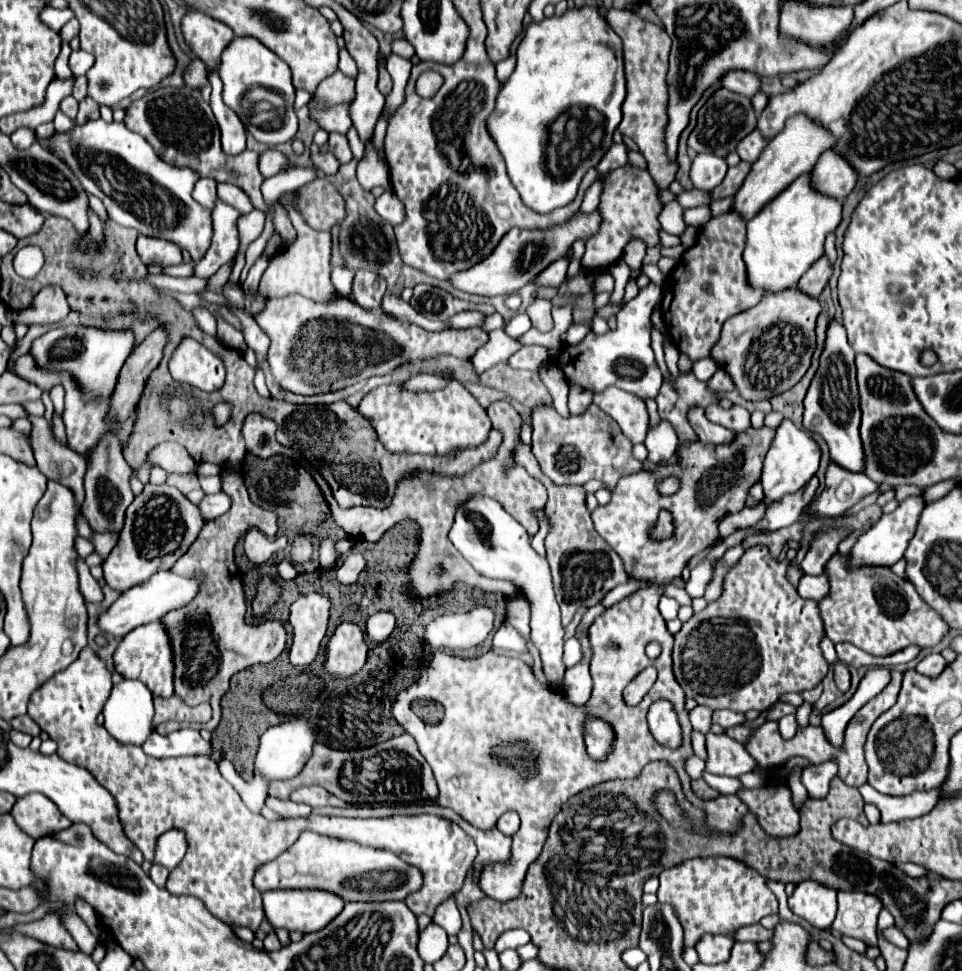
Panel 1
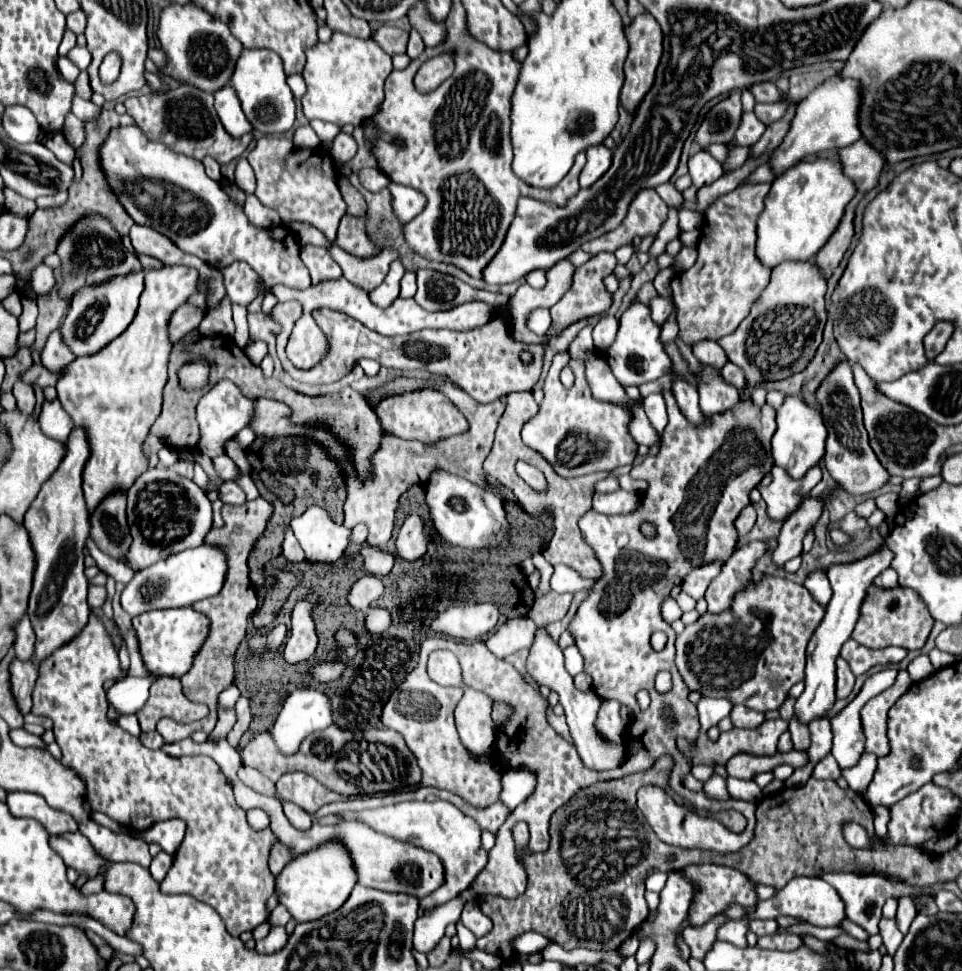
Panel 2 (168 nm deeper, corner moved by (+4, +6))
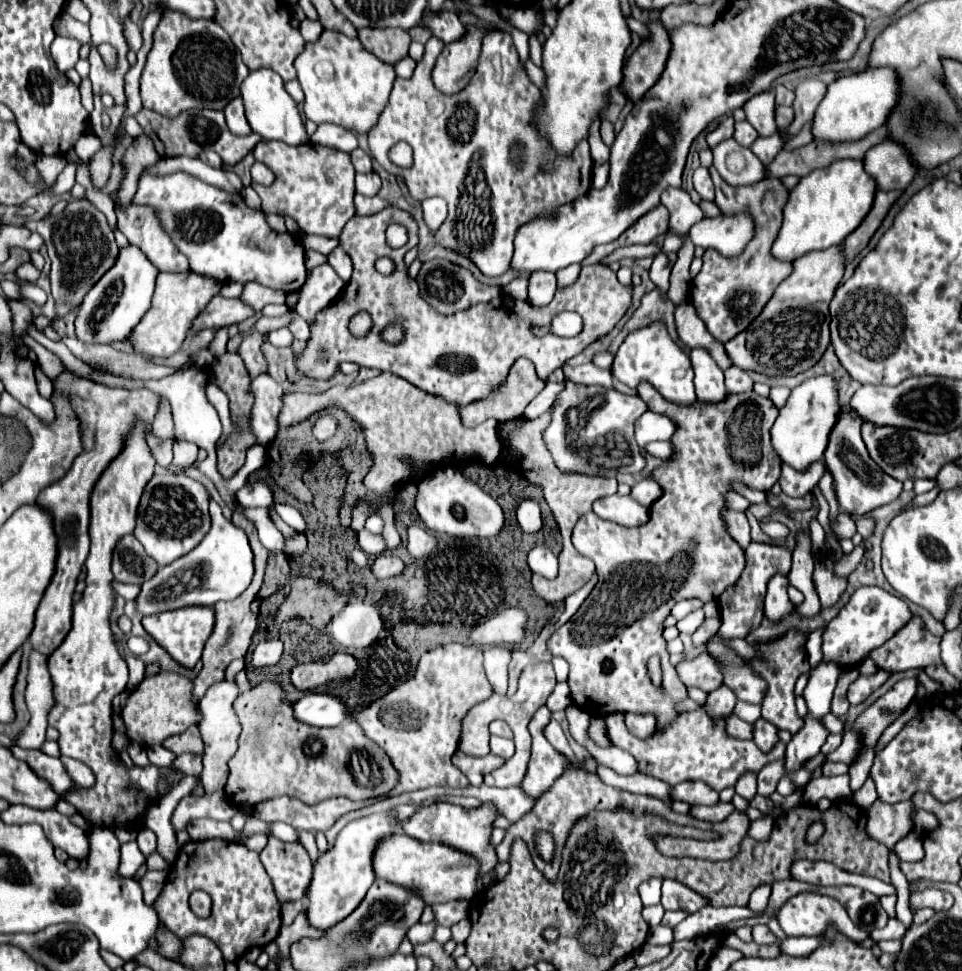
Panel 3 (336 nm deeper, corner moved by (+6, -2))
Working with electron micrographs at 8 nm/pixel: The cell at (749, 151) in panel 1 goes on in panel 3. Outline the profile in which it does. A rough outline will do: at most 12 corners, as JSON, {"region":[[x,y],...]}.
{"region":[[746,120],[736,122],[734,140],[750,148],[758,132]]}

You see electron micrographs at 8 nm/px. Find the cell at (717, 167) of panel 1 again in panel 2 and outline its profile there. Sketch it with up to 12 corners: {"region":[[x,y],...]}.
{"region":[[708,152],[688,160],[696,188],[722,176],[722,164]]}

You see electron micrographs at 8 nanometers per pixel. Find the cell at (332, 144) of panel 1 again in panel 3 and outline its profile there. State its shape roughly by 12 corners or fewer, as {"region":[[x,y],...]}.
{"region":[[364,150],[350,152],[356,172],[370,172],[372,160]]}

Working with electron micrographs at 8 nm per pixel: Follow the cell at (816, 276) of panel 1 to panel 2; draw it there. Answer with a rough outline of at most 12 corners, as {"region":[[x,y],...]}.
{"region":[[858,194],[846,214],[814,256],[826,278],[842,262],[854,238],[854,214],[864,194]]}

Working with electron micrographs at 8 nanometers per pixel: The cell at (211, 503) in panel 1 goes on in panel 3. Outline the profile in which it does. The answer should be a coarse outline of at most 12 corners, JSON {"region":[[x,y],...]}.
{"region":[[252,482],[236,492],[242,508],[266,508],[272,490],[266,482]]}

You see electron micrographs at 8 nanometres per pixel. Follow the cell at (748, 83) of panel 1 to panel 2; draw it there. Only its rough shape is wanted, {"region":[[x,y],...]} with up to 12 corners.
{"region":[[772,82],[754,84],[750,92],[756,102],[782,100]]}

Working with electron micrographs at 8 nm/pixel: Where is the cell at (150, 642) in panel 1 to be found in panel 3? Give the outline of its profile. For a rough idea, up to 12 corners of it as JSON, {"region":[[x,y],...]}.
{"region":[[202,606],[146,616],[142,626],[182,668],[212,634]]}

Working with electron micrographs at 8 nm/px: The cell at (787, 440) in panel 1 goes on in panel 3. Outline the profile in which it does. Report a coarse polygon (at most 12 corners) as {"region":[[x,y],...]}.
{"region":[[830,376],[796,386],[772,446],[798,472],[822,460],[840,408]]}

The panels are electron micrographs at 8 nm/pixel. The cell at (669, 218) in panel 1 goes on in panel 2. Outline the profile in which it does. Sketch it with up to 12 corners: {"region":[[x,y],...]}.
{"region":[[680,210],[680,230],[700,228],[704,214],[696,210]]}

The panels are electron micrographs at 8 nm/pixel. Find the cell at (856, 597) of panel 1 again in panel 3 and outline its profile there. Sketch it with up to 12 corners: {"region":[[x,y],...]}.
{"region":[[914,614],[868,658],[890,672],[940,664],[940,638]]}

